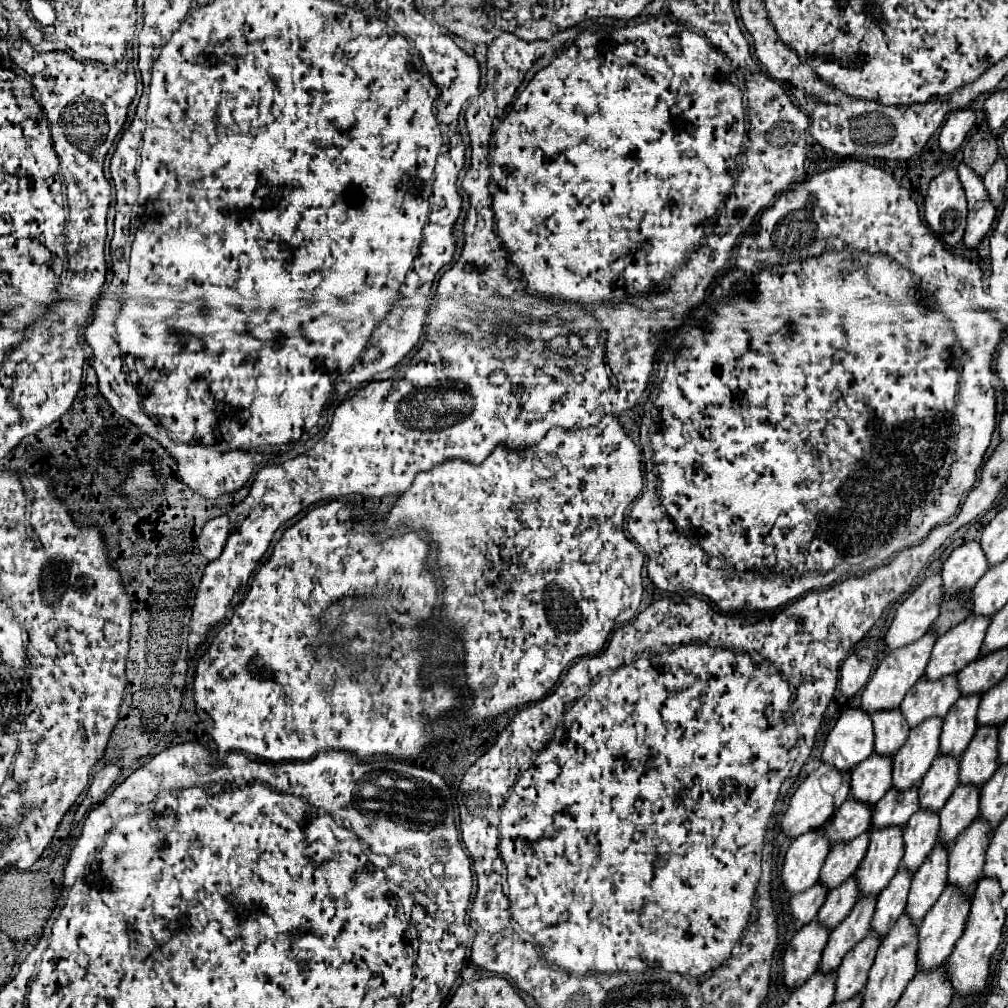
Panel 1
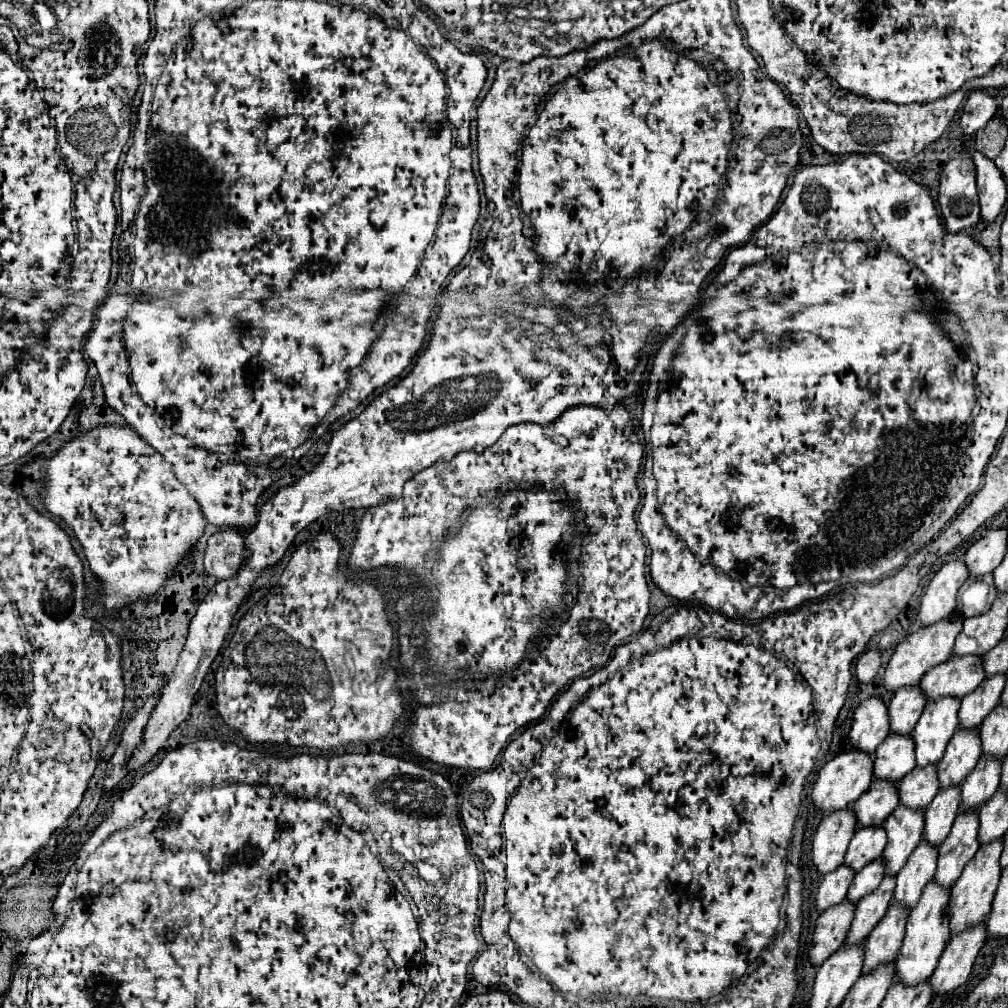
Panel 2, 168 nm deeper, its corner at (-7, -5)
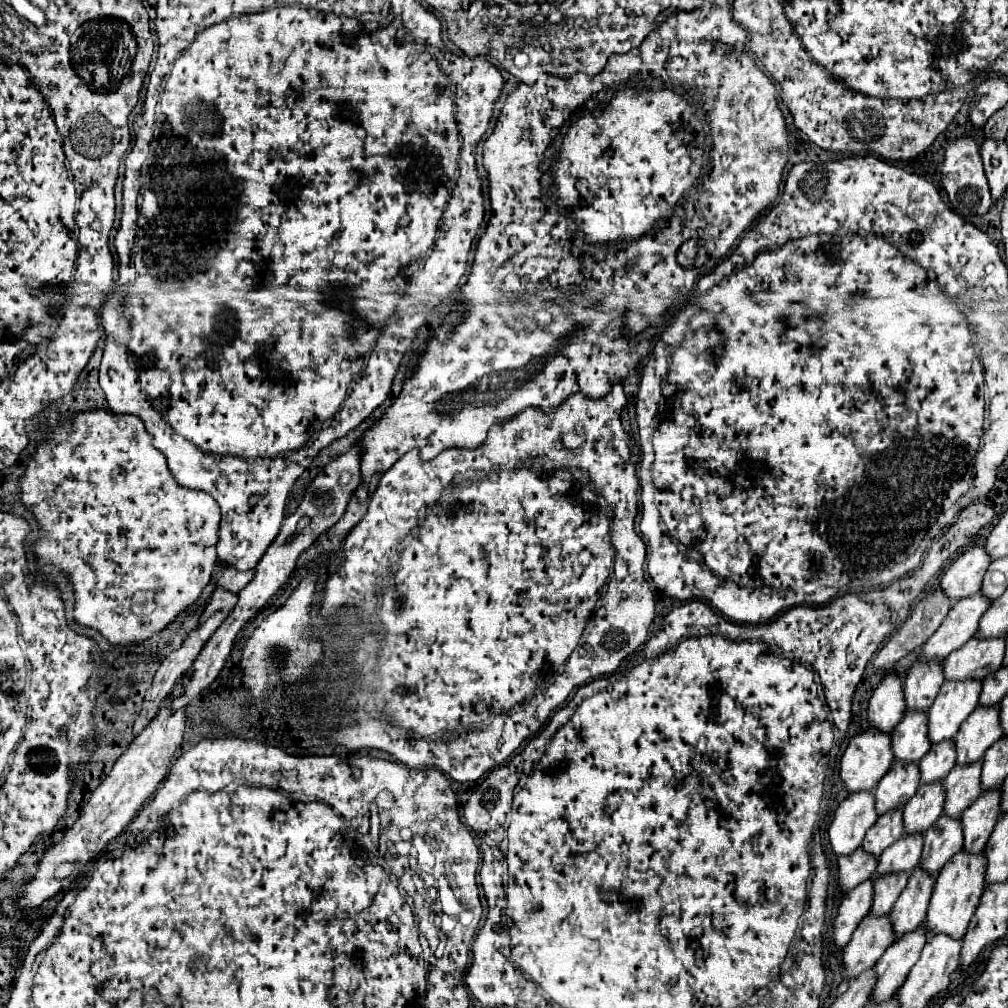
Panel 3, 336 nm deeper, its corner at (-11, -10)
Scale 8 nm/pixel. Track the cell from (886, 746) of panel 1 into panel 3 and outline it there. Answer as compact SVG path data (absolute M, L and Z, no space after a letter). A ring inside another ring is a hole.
M916 661L910 667L904 681L904 695L906 695L908 709L928 711L942 683L944 683L942 661L936 661L934 665L922 665L922 661Z

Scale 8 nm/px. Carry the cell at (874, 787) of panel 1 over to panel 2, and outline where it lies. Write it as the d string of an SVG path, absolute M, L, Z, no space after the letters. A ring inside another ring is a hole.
M888 736L874 754L874 778L898 782L914 768L914 740L910 736Z

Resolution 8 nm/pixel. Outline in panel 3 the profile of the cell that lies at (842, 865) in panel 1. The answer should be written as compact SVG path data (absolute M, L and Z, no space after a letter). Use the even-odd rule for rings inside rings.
M894 809L894 813L884 813L878 817L878 821L868 829L862 847L872 853L880 855L886 847L896 843L902 833L902 809Z

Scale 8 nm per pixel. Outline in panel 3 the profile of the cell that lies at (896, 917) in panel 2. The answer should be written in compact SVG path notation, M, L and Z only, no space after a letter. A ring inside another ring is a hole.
M918 867L910 873L908 885L892 907L892 925L896 939L904 933L916 929L926 917L926 905L930 903L930 893L934 889L934 877L930 873L918 873Z

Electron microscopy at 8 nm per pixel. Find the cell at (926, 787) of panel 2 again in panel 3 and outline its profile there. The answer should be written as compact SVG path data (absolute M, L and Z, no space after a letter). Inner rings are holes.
M942 741L942 745L932 745L926 757L920 761L922 783L944 779L954 767L954 741Z

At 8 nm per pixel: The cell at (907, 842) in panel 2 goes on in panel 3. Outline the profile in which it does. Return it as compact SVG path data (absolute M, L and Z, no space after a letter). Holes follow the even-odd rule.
M942 781L920 785L916 795L904 805L904 827L908 833L926 831L942 815Z

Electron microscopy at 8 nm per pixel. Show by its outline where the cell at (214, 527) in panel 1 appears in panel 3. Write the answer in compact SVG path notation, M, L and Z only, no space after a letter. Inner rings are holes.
M216 565L214 575L216 575L218 587L224 587L224 589L228 589L228 591L238 593L244 585L248 585L248 583L252 581L254 571L236 571L234 567L222 567L222 565Z

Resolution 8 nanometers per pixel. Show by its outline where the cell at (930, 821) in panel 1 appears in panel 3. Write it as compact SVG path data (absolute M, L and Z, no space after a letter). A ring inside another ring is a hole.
M982 761L978 765L954 765L954 769L948 773L944 787L946 787L946 803L944 813L950 817L960 817L960 813L976 801L976 797L982 793L982 787L978 785L978 773L982 771Z

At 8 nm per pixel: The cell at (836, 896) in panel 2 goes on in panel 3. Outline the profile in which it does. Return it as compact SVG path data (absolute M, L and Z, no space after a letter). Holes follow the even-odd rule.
M858 847L854 855L838 857L840 889L850 891L864 879L870 879L874 875L874 865L878 865L878 857L866 853L862 847Z

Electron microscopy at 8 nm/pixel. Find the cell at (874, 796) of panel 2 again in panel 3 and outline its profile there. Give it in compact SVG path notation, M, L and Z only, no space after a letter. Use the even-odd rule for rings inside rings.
M892 765L874 791L878 815L898 809L918 791L918 787L918 765L906 765L906 769L902 769L902 765Z

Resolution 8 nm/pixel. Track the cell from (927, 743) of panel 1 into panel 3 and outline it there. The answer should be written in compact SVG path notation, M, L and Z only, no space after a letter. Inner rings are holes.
M944 681L934 705L928 711L928 737L932 743L952 739L962 721L978 705L982 681Z

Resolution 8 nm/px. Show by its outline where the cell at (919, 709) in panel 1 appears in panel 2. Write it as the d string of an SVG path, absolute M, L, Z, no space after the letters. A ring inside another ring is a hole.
M950 656L946 662L938 664L920 680L920 692L926 696L928 702L934 702L944 696L964 698L966 694L974 692L980 682L984 680L982 674L982 658L978 656Z

